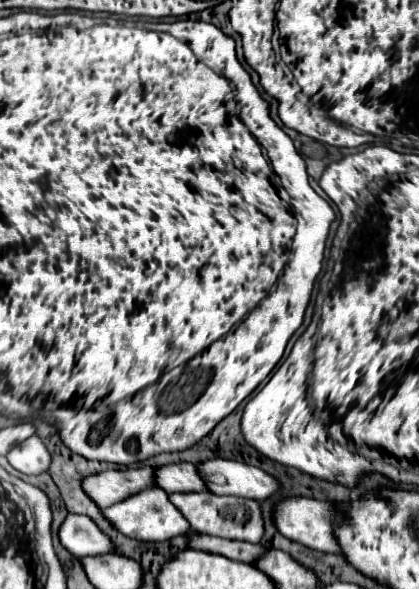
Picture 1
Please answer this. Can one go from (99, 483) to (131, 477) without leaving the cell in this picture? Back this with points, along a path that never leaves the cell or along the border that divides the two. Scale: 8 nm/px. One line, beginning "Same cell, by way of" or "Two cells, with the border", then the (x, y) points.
Same cell, by way of (117, 478)

